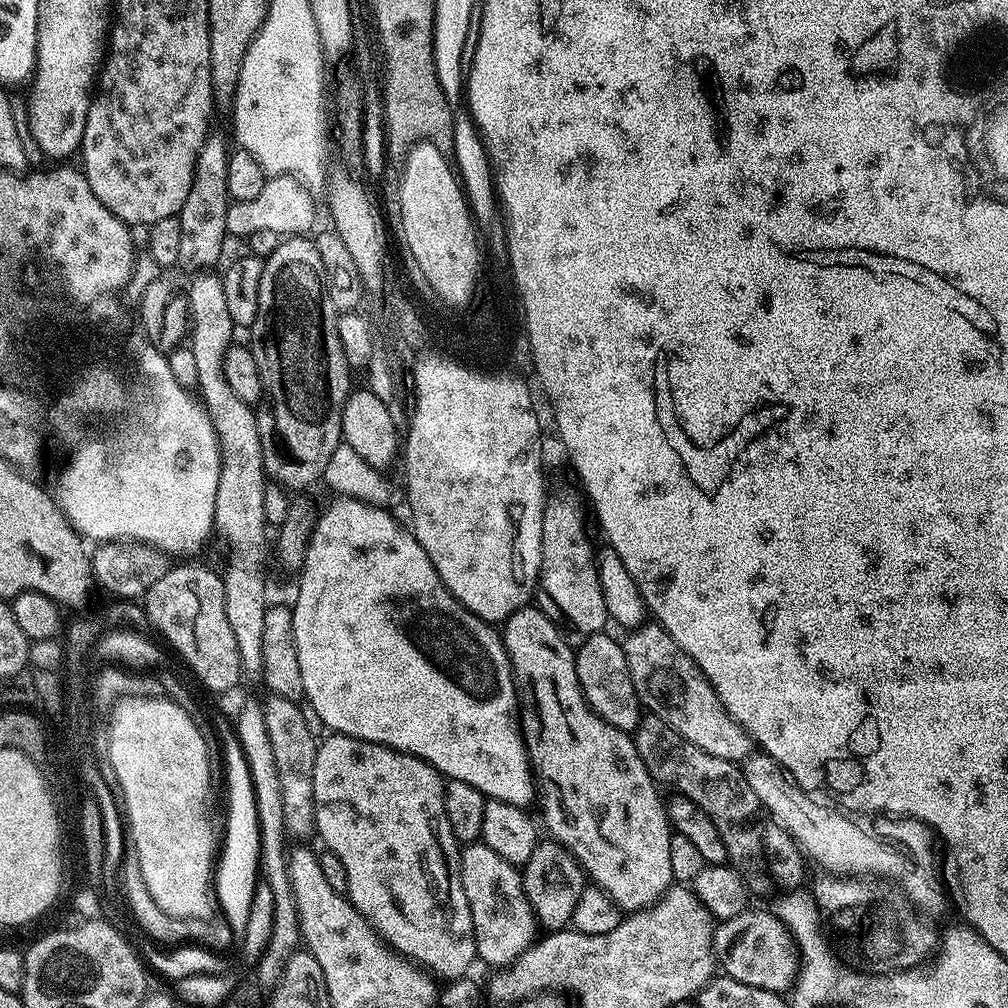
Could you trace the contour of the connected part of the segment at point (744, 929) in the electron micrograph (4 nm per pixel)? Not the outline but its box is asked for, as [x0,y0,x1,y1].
[712,910,798,994]

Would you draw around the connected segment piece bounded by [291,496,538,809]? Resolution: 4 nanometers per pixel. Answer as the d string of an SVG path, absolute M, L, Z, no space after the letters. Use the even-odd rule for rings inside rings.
M341 496L332 498L332 501L324 508L324 513L319 517L315 517L312 525L312 534L308 537L308 549L304 555L304 567L299 573L300 589L296 592L296 604L291 605L292 609L292 625L294 626L294 642L298 650L298 667L302 669L302 686L304 687L304 700L312 703L312 708L316 711L316 716L322 723L328 727L333 733L341 736L353 736L359 740L369 740L375 744L385 744L388 748L393 748L395 752L405 752L411 756L416 756L419 760L425 760L427 764L431 764L441 776L448 780L461 780L470 786L474 786L483 796L493 800L501 800L502 802L510 802L514 806L527 809L528 803L533 803L534 797L537 795L538 788L534 783L532 774L532 766L528 763L528 749L524 746L524 733L520 730L520 721L518 719L518 701L516 698L516 684L512 680L512 667L510 666L510 658L504 649L504 642L499 631L496 632L491 623L487 620L479 620L470 610L466 610L466 606L462 606L459 602L446 590L446 586L438 578L438 570L434 570L434 562L430 562L430 558L426 554L426 550L422 550L422 546L416 540L416 535L407 527L404 528L398 521L392 517L393 513L387 508L375 508L361 500L355 500L350 496Z

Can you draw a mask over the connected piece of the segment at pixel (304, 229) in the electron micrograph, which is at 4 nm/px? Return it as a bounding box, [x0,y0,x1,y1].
[226,176,316,237]

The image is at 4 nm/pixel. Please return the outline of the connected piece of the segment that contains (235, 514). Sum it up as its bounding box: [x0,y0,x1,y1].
[186,270,270,682]

